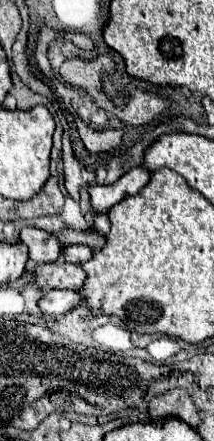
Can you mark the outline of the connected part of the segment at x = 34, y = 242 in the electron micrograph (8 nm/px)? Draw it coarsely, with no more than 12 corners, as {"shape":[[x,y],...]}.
{"shape":[[22,228],[20,242],[36,264],[56,262],[60,244],[40,228]]}

